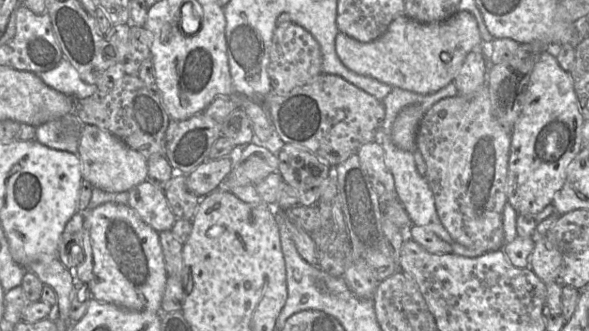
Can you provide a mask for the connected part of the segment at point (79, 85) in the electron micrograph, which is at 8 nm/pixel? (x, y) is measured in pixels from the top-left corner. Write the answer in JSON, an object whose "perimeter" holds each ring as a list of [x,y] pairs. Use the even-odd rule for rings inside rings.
{"perimeter":[[[66,58],[54,69],[36,74],[47,86],[70,96],[75,102],[98,92],[96,85],[88,84],[81,79],[77,69]]]}

